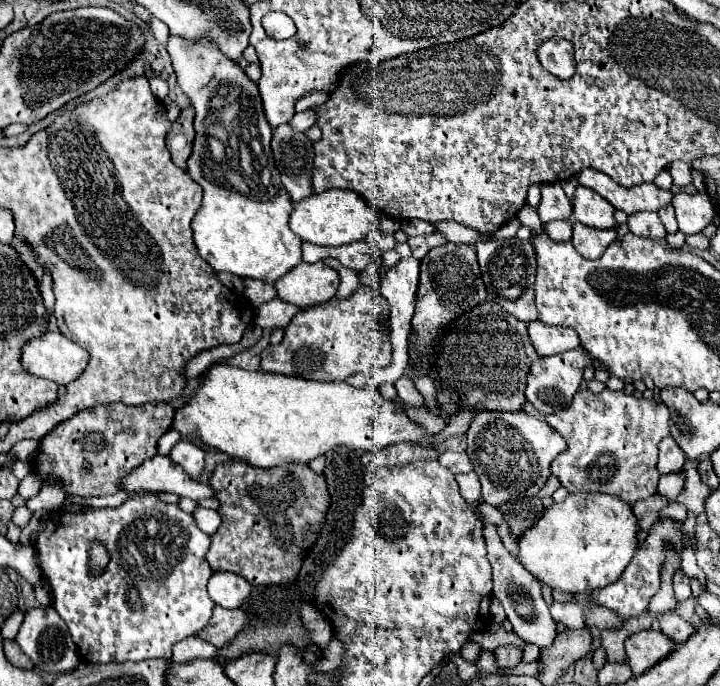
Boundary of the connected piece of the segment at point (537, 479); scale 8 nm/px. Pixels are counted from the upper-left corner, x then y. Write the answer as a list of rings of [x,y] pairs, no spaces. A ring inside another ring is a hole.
[[[478,412],[466,432],[466,438],[466,454],[472,458],[474,472],[480,478],[482,498],[492,506],[500,506],[518,496],[536,496],[550,476],[550,462],[566,450],[566,442],[560,434],[556,434],[556,430],[552,430],[544,420],[526,412]]]

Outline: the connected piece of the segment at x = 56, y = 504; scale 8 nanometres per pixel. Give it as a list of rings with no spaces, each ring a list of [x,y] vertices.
[[[46,480],[42,484],[42,490],[38,496],[30,498],[26,502],[26,506],[32,512],[50,512],[50,510],[58,510],[66,500],[66,490],[64,484],[58,480]]]

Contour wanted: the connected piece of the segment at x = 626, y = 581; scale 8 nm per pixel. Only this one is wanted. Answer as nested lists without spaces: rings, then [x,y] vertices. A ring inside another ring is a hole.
[[[670,518],[666,520],[658,520],[652,530],[648,532],[648,538],[640,544],[638,552],[634,554],[632,562],[628,564],[628,568],[624,570],[624,574],[620,576],[618,582],[606,586],[604,590],[594,590],[590,594],[590,600],[594,604],[602,604],[610,610],[614,610],[620,618],[630,618],[630,616],[640,616],[646,608],[648,608],[648,602],[650,598],[656,594],[656,590],[660,588],[660,570],[662,570],[662,562],[664,562],[664,546],[672,542],[678,552],[682,550],[682,530],[680,530],[680,524],[678,522],[672,522]]]

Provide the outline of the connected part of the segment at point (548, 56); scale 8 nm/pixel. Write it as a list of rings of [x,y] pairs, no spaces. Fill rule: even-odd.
[[[552,38],[552,42],[544,42],[544,46],[540,48],[540,62],[550,74],[558,78],[570,78],[570,74],[574,74],[572,44],[560,38]]]

